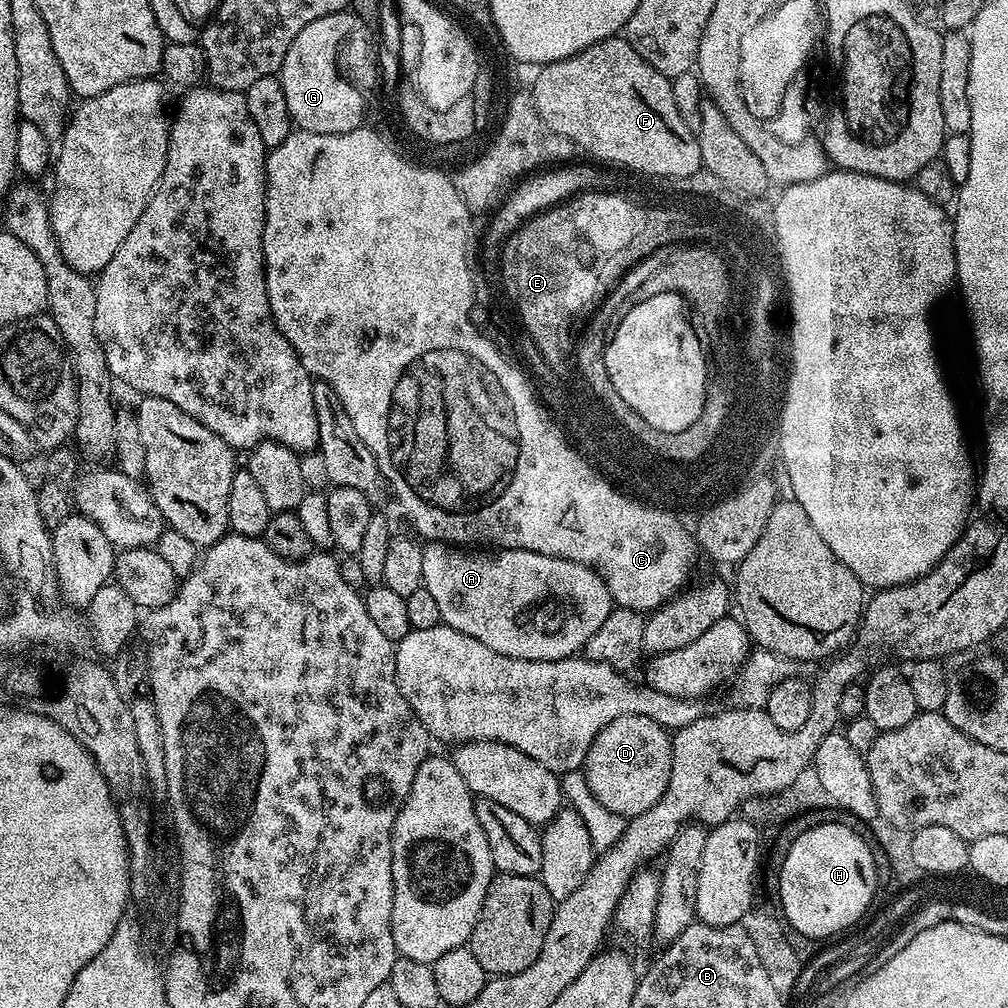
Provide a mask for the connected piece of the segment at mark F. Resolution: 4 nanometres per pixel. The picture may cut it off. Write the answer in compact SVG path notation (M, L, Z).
M614 35L609 40L598 42L570 58L562 58L543 65L537 72L540 73L537 74L536 81L531 81L530 87L535 91L536 103L540 104L536 112L540 118L540 123L549 132L558 134L575 144L581 153L589 152L596 160L605 160L608 164L617 164L620 168L629 168L633 174L639 174L643 168L646 168L646 178L689 176L701 171L700 141L697 133L690 131L686 127L686 122L682 122L682 114L678 114L678 106L674 106L674 90L671 79L662 75L658 70L654 70L654 66L650 66L650 62L646 62L646 58L642 58L642 54L638 54L638 50L634 50L634 46L630 46L627 39Z

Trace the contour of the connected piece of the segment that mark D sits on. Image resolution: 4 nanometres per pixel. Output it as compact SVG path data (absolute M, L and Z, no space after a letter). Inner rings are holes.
M623 716L614 718L594 738L584 759L582 775L588 783L592 800L602 802L606 810L631 818L650 810L666 794L670 782L672 761L672 738L669 729L658 726L650 718Z

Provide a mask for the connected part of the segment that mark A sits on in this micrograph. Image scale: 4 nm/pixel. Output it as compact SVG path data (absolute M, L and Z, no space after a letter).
M428 542L421 547L422 552L422 578L426 590L430 590L434 602L438 605L438 614L441 621L448 627L466 634L470 638L478 638L482 646L490 646L490 650L498 650L498 654L506 654L510 658L522 658L523 660L561 660L567 656L575 656L587 644L589 638L610 618L613 610L612 595L605 586L603 578L592 568L582 566L573 560L563 560L557 556L547 556L531 552L525 548L502 548L499 550L461 550L459 547L443 542Z

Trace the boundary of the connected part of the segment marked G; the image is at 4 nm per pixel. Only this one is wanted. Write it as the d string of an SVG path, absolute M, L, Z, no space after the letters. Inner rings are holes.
M352 10L326 14L302 26L302 30L298 30L298 38L290 42L278 79L282 94L286 94L286 110L290 110L292 123L299 131L346 134L361 127L360 106L366 102L365 93L340 75L337 64L340 45L357 24L357 15Z

